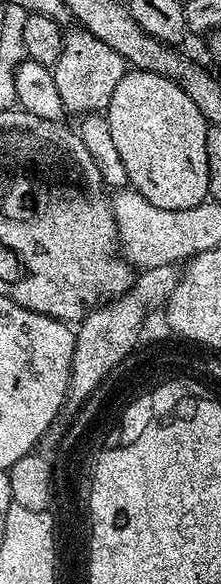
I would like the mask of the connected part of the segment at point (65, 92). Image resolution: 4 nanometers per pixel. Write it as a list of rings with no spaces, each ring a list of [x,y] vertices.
[[[84,29],[76,30],[64,32],[63,49],[51,64],[51,70],[66,112],[73,114],[74,111],[77,117],[84,117],[108,108],[111,93],[115,93],[115,85],[123,81],[127,64],[122,55],[115,53],[111,45],[99,41],[99,37]]]

